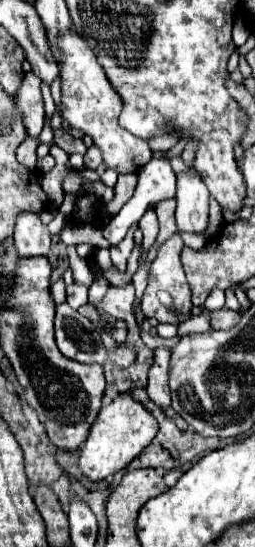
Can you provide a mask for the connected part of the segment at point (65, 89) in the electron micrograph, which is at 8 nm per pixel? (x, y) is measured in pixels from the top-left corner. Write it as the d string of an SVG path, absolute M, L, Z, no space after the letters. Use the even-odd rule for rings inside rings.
M70 29L66 35L58 39L58 47L64 53L62 69L60 69L64 117L70 121L74 129L80 129L82 133L92 137L94 145L102 151L108 169L114 169L118 175L138 171L142 165L146 165L152 159L152 151L148 147L148 141L134 137L132 133L128 133L118 125L122 99L110 87L106 75L102 75L102 67L98 67L98 61L94 59L94 51L74 29Z

